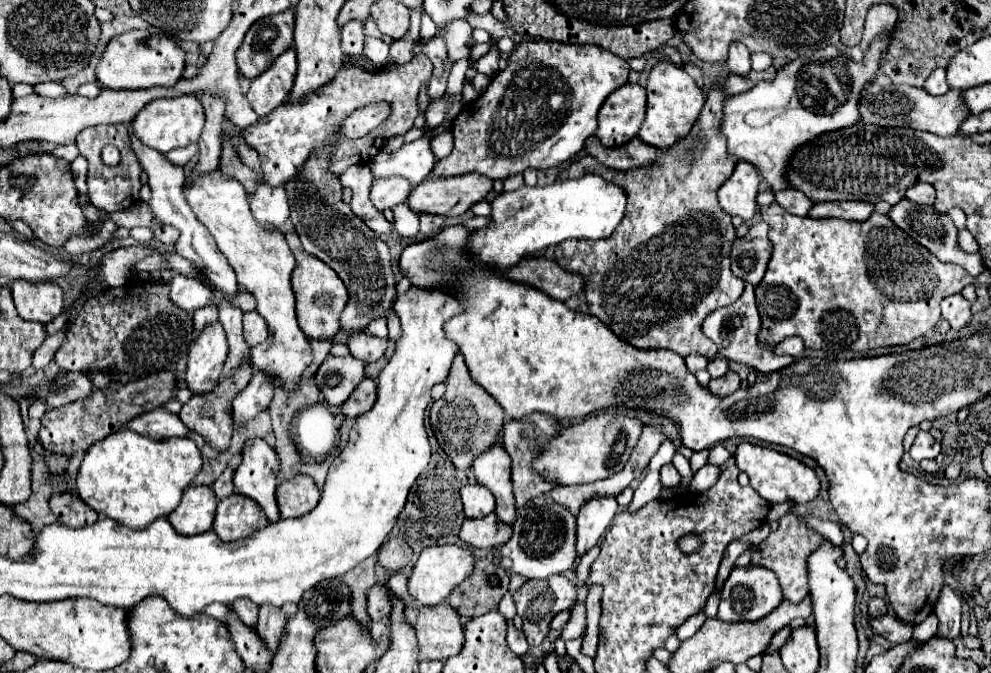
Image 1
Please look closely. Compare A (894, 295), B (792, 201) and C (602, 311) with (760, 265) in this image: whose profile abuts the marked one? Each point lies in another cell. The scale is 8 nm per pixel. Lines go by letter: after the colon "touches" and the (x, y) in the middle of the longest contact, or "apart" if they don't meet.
A: touches (771, 253)
B: apart
C: touches (730, 266)

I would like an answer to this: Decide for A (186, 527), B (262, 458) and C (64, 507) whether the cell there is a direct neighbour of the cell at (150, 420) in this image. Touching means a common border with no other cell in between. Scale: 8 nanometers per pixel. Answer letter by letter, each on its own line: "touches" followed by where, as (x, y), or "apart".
A: apart
B: apart
C: apart

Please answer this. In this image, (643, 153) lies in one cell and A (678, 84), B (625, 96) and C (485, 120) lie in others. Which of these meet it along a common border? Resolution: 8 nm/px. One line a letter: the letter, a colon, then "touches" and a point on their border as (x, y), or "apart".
A: touches (648, 143)
B: touches (613, 147)
C: touches (587, 142)

